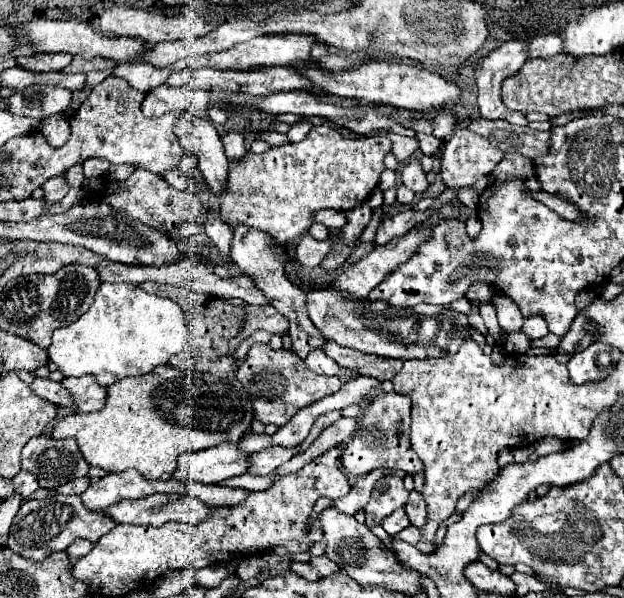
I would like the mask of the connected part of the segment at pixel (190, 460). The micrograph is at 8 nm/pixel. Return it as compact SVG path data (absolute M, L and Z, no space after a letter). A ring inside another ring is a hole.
M219 444L201 452L181 454L173 480L181 484L219 484L227 478L247 472L247 454L239 452L235 444Z

